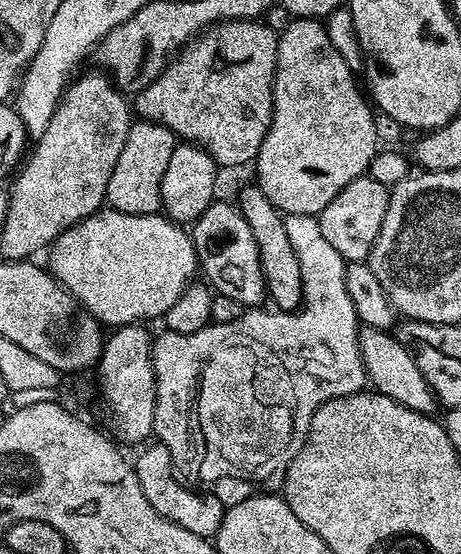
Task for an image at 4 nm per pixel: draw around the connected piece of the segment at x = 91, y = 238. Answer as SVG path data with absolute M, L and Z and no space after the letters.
M103 208L96 211L95 214L90 214L86 218L81 218L74 226L68 226L57 238L54 239L49 247L48 255L50 254L50 263L48 269L54 278L59 282L65 290L73 296L74 301L78 303L81 309L86 313L98 319L99 323L106 328L117 328L119 326L129 326L131 324L142 324L147 320L145 318L161 319L168 312L168 308L172 308L172 304L176 304L176 300L180 300L180 296L185 292L186 287L191 285L190 278L195 273L199 273L198 257L196 256L196 248L194 247L194 239L189 233L186 234L181 225L173 222L172 219L157 214L125 214L119 210L111 210Z

